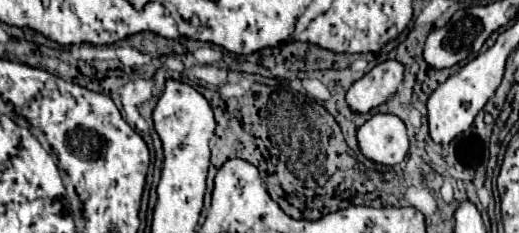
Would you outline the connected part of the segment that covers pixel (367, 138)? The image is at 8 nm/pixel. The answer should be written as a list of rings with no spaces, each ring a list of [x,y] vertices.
[[[377,113],[357,131],[361,153],[381,165],[397,165],[407,157],[409,139],[405,123],[395,115]]]

